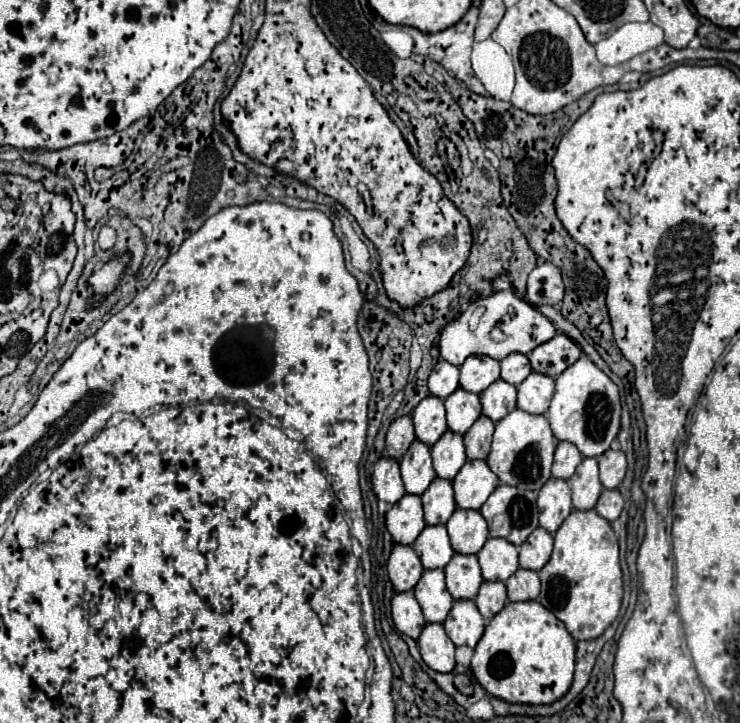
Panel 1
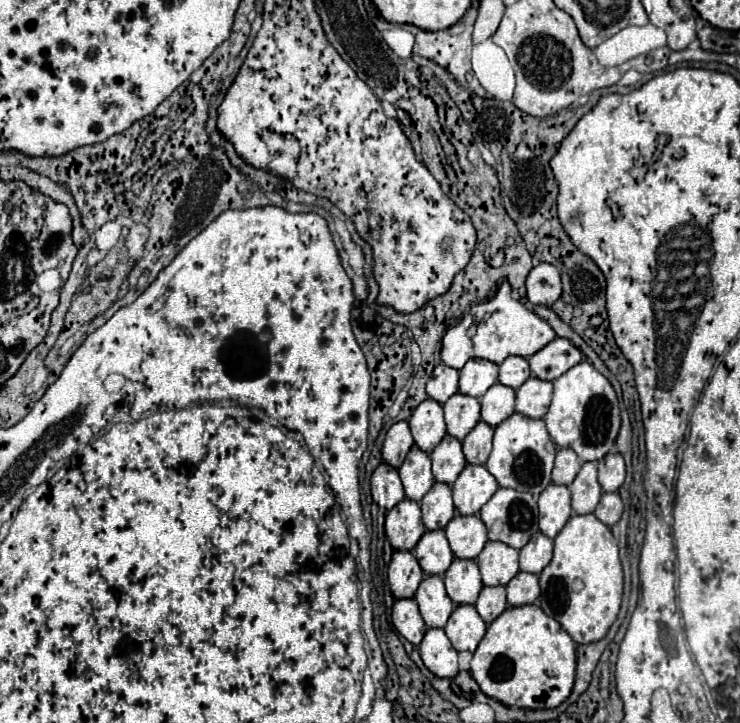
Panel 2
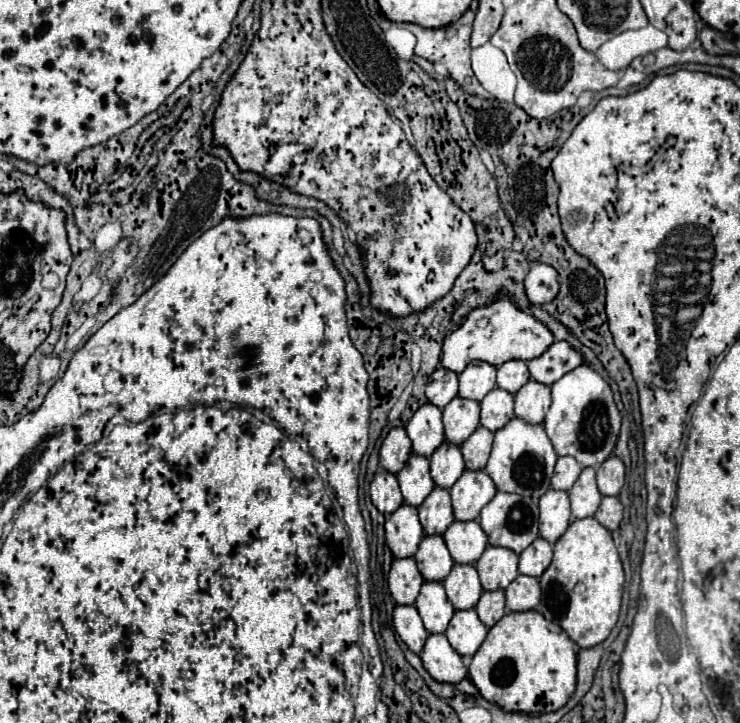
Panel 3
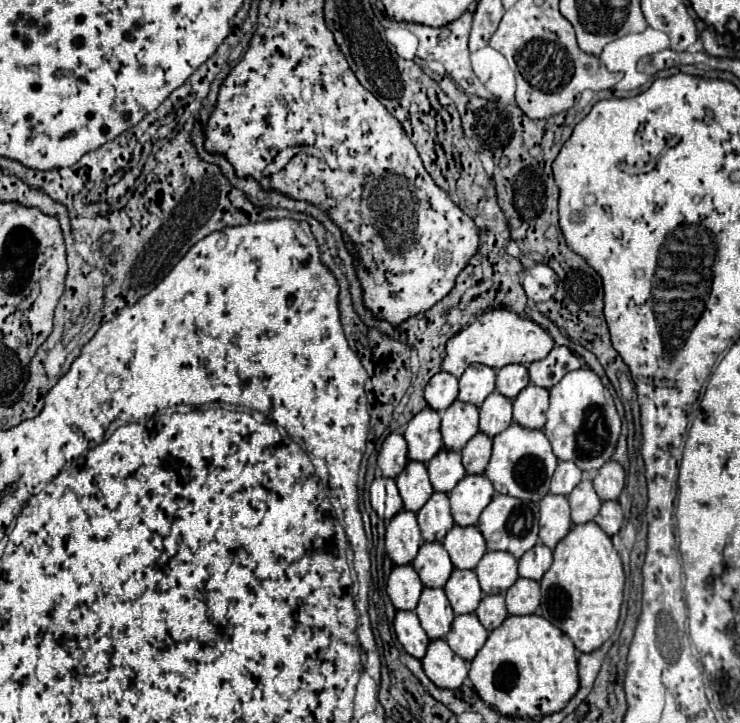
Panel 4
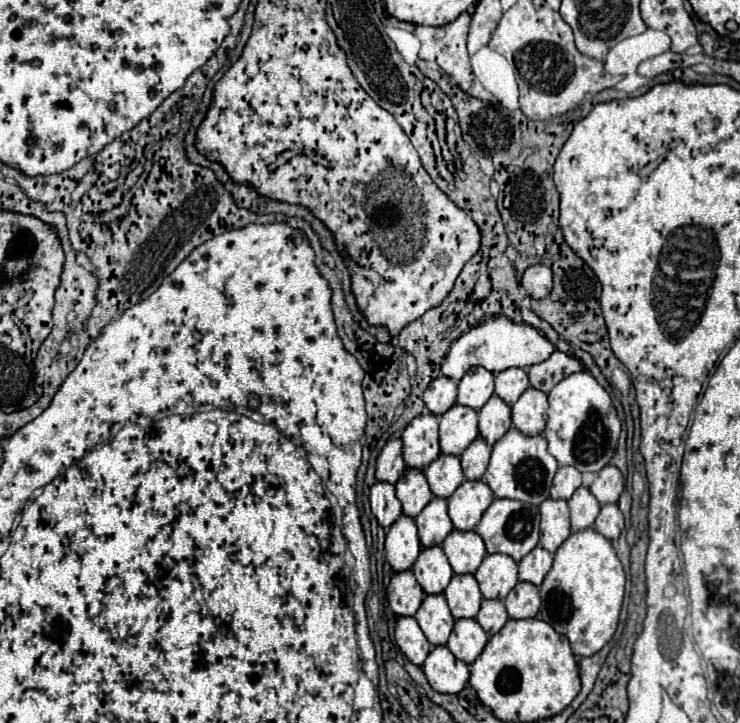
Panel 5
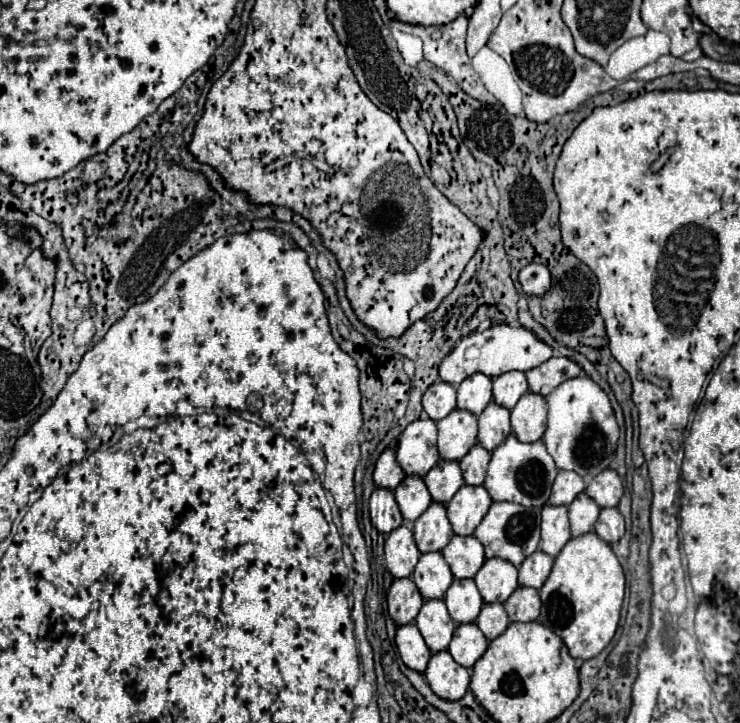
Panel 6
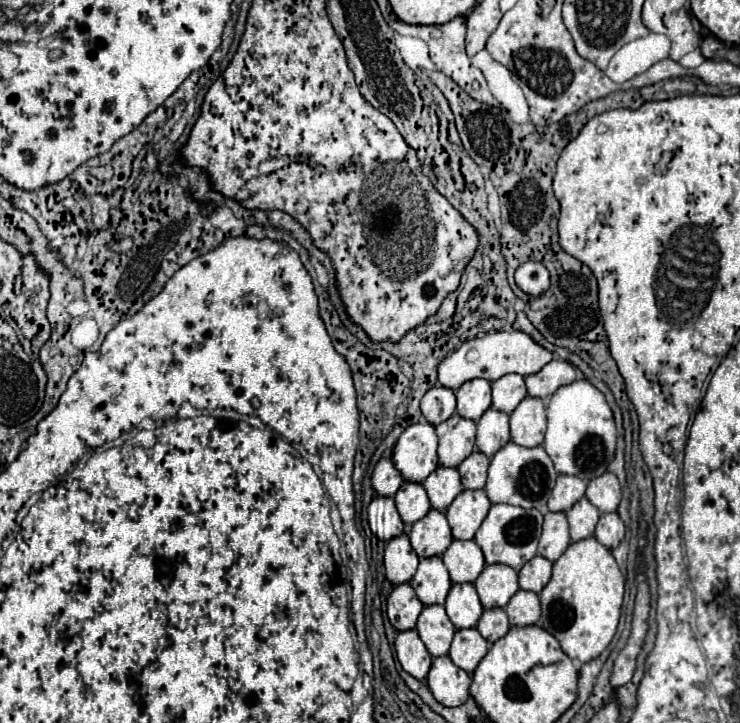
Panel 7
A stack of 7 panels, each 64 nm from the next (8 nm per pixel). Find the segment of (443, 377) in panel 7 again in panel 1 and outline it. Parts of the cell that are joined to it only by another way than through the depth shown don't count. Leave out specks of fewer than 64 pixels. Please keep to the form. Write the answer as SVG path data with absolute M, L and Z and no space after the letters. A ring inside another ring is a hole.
M498 290L486 298L470 302L456 320L446 324L440 334L438 348L444 360L460 366L470 354L486 354L494 360L502 360L512 352L528 354L532 348L548 342L552 336L556 336L556 326L542 316L538 308L528 304L524 298L518 298L510 290Z

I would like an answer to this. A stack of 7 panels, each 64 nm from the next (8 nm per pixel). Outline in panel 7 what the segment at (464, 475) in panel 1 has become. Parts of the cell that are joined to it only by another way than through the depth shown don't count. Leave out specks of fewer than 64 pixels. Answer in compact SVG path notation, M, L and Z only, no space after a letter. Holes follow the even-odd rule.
M462 490L446 508L452 536L458 540L472 540L490 506L484 490Z

